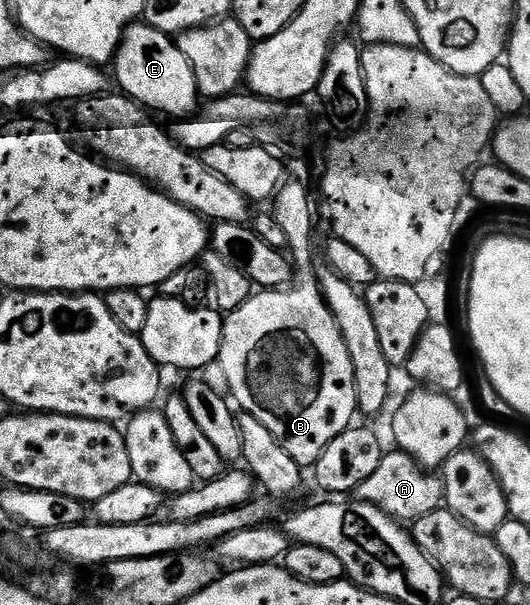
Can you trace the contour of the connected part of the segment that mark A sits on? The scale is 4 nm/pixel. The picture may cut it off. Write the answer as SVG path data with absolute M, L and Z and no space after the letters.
M397 448L383 453L376 472L364 480L356 491L357 501L370 502L388 515L403 524L412 524L420 516L428 516L428 512L443 509L446 493L442 487L442 479L420 465L412 455L405 454Z

